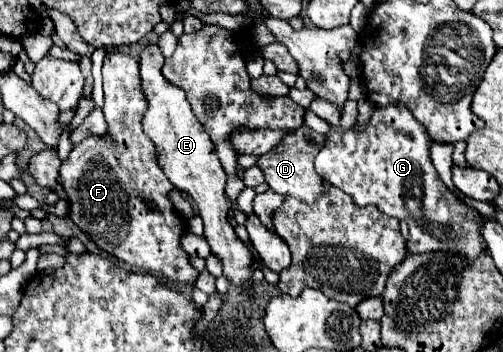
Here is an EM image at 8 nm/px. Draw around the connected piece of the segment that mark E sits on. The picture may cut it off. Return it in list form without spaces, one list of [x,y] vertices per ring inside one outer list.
[[[147,44],[139,52],[139,70],[141,70],[141,90],[147,98],[147,112],[143,116],[143,130],[145,134],[155,142],[157,146],[157,162],[161,164],[165,176],[173,182],[173,186],[185,194],[189,194],[197,206],[199,216],[205,224],[205,238],[211,246],[211,252],[221,258],[223,262],[223,274],[229,278],[235,286],[251,286],[249,278],[253,274],[251,270],[251,252],[245,248],[245,244],[235,236],[233,226],[229,224],[229,202],[225,196],[225,180],[227,174],[217,158],[217,152],[213,148],[213,142],[209,140],[209,134],[205,134],[203,126],[191,112],[191,106],[185,98],[185,92],[165,80],[161,74],[161,68],[165,64],[165,58],[161,54],[161,48],[155,44]]]

